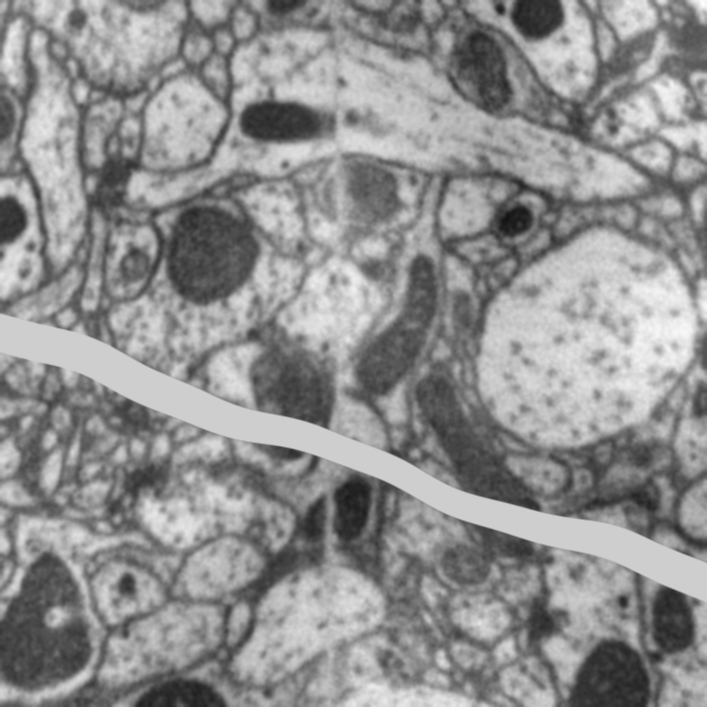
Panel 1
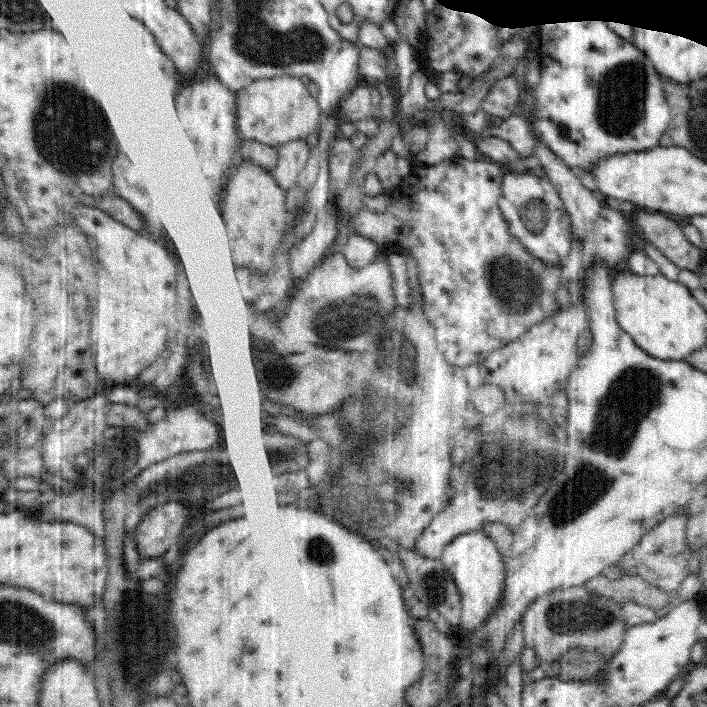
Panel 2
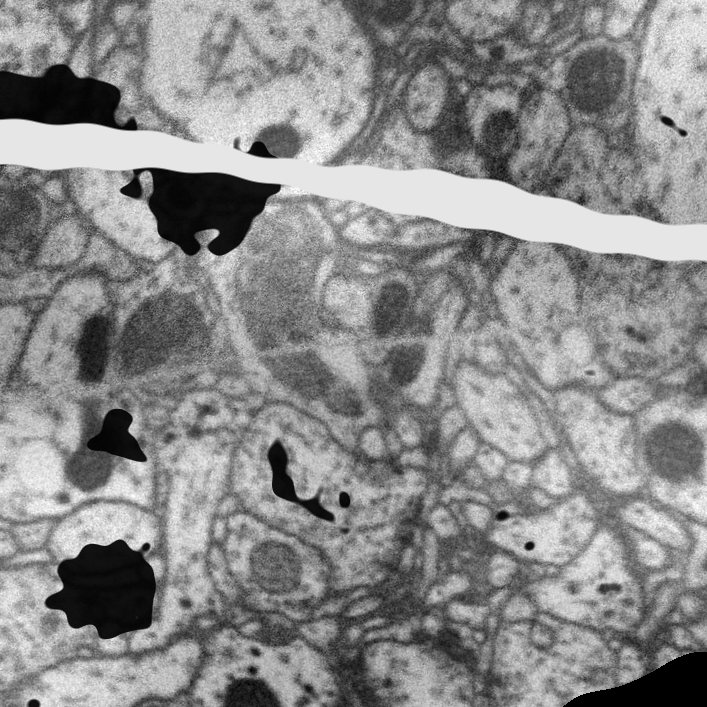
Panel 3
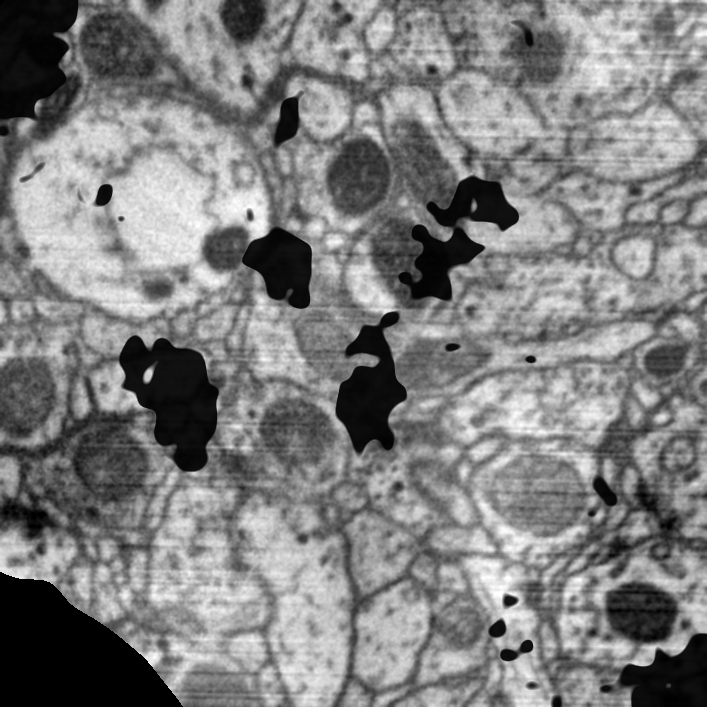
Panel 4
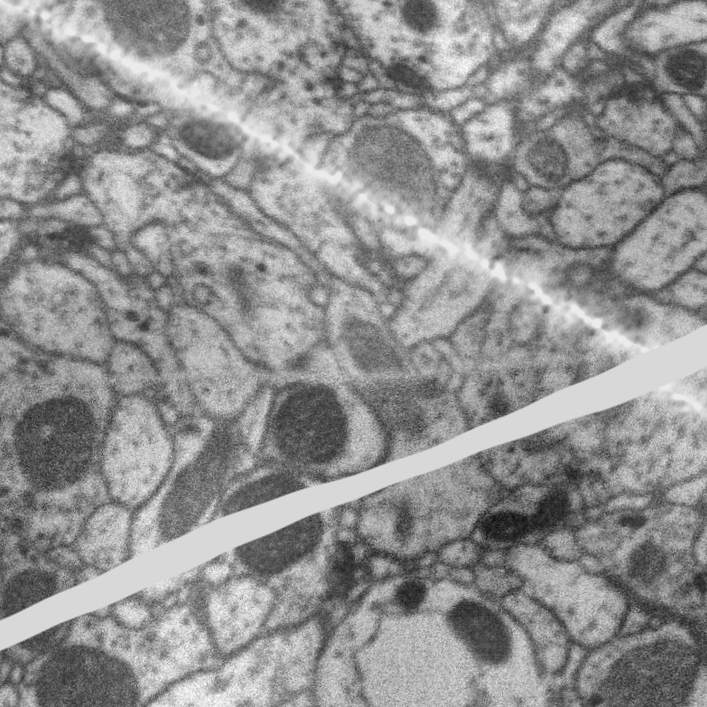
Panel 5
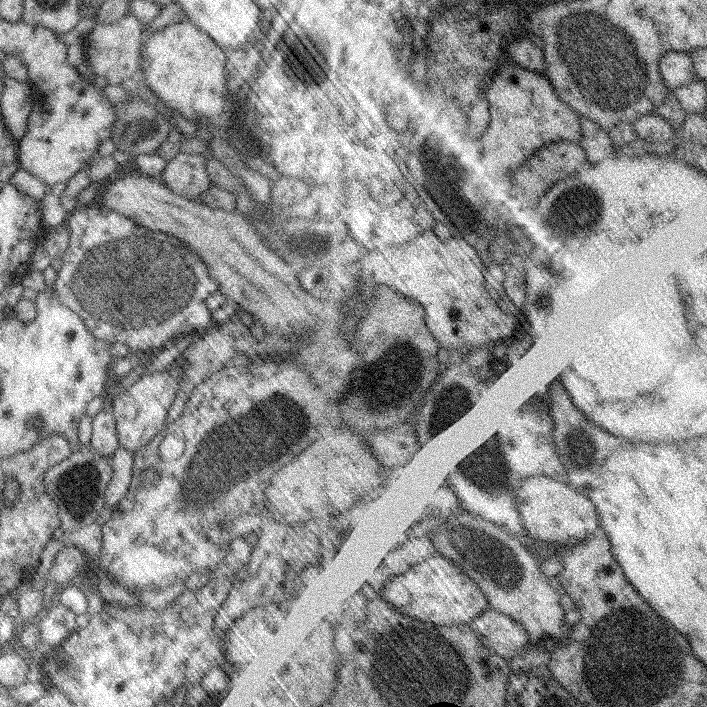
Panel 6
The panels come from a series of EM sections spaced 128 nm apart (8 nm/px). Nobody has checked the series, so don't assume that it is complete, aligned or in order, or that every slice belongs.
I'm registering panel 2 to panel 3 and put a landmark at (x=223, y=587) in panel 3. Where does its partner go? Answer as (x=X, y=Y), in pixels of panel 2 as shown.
(x=584, y=224)

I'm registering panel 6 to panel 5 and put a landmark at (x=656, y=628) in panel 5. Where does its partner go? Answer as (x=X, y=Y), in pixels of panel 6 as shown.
(x=547, y=53)

